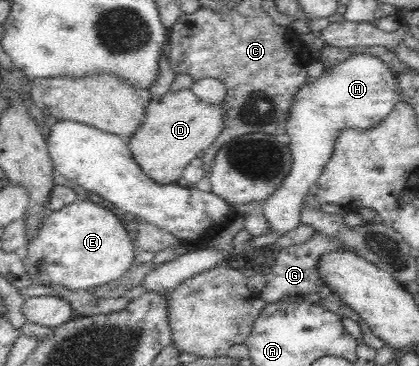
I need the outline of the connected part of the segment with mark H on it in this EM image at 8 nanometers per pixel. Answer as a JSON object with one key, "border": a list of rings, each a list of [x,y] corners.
{"border":[[[358,53],[325,69],[316,82],[306,83],[298,89],[292,101],[286,132],[290,139],[293,157],[291,172],[283,186],[262,203],[263,214],[270,230],[251,240],[252,247],[274,244],[279,236],[294,230],[301,223],[300,210],[307,191],[320,179],[325,167],[335,152],[335,145],[343,131],[370,131],[392,115],[394,106],[402,98],[398,80],[391,68],[380,57],[368,53]]]}

